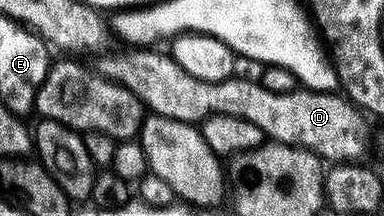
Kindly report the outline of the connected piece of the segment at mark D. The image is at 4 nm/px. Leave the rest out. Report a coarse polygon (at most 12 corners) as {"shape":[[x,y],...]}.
{"shape":[[106,51],[96,71],[151,114],[247,120],[334,163],[366,153],[367,118],[337,92],[204,83],[169,52]]}

